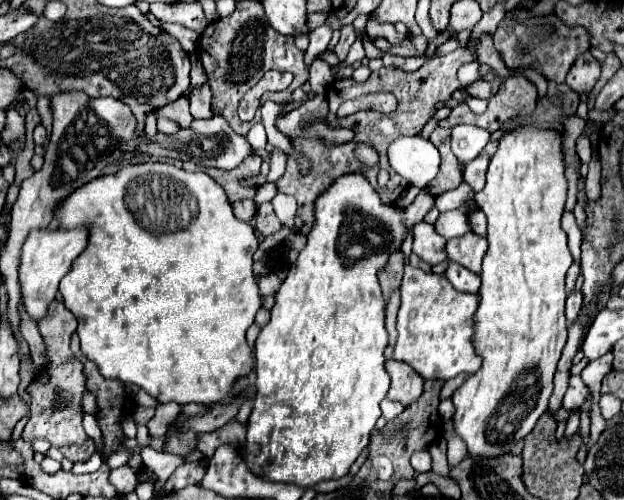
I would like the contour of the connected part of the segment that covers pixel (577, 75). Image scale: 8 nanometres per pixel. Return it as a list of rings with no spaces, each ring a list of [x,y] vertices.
[[[586,51],[570,67],[566,76],[566,85],[578,94],[586,93],[592,91],[598,77],[600,77],[600,63],[592,57],[590,51]]]

